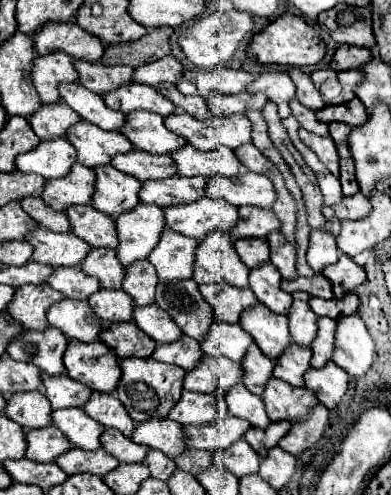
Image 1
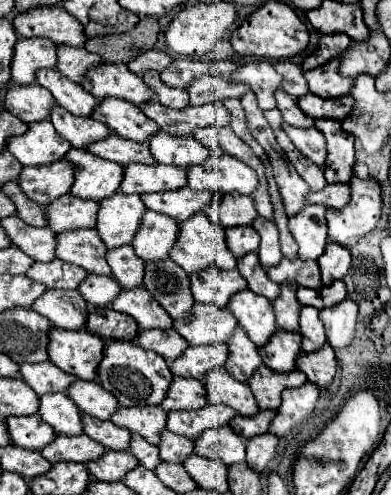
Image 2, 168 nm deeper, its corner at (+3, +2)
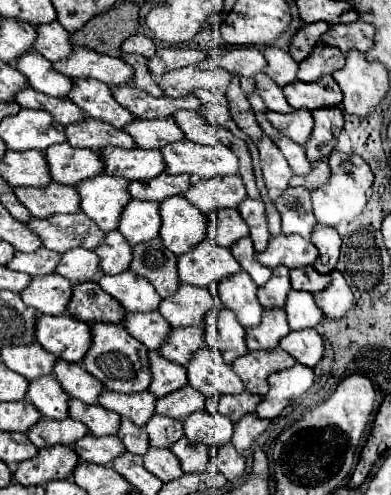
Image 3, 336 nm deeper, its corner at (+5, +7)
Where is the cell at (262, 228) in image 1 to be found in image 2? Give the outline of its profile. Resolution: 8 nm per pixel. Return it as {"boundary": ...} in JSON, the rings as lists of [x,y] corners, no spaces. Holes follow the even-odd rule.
{"boundary":[[[221,193],[215,195],[215,201],[205,207],[205,215],[213,223],[223,227],[237,227],[237,225],[251,225],[257,217],[253,199],[241,193]]]}

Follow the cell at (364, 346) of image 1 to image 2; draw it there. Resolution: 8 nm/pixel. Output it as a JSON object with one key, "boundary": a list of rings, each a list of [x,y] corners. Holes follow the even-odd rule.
{"boundary":[[[345,297],[341,303],[333,307],[321,309],[319,317],[325,323],[327,341],[333,349],[347,347],[353,341],[357,323],[357,303],[351,297]]]}

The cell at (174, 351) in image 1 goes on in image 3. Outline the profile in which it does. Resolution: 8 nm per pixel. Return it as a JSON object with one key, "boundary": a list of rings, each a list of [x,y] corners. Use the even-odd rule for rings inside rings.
{"boundary":[[[129,312],[123,320],[123,326],[149,350],[159,350],[171,332],[169,322],[159,312]]]}

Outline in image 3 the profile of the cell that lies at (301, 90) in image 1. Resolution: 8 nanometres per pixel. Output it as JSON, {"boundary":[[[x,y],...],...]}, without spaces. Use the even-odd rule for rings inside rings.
{"boundary":[[[265,48],[265,60],[267,60],[267,70],[265,74],[269,74],[269,78],[275,80],[275,84],[279,84],[281,88],[287,84],[293,84],[297,80],[297,72],[299,72],[299,64],[289,56],[289,52],[281,50],[281,48]]]}

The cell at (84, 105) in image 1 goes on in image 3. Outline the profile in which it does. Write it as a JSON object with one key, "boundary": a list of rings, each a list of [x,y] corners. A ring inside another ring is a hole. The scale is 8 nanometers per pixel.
{"boundary":[[[27,52],[23,54],[15,68],[27,76],[31,88],[47,94],[47,96],[55,96],[55,98],[67,98],[71,88],[73,88],[73,80],[69,80],[67,76],[61,76],[61,72],[57,72],[53,68],[53,64],[49,60],[45,60],[41,54],[37,52]]]}

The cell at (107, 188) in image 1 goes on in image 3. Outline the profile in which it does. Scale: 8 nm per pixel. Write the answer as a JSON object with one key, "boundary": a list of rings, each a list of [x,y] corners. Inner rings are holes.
{"boundary":[[[55,144],[45,150],[45,158],[49,162],[51,178],[57,184],[77,186],[83,180],[101,176],[105,172],[105,162],[99,152],[73,148],[69,144]]]}

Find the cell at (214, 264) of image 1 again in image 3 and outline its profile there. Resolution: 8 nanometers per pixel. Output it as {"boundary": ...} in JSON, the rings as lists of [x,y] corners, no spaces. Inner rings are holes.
{"boundary":[[[171,196],[161,204],[161,240],[175,256],[191,252],[209,236],[209,218],[185,196]]]}

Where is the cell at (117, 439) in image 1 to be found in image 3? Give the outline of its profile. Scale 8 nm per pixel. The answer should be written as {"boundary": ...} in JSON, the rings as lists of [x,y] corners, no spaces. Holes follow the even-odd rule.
{"boundary":[[[69,400],[69,416],[83,422],[93,436],[115,436],[121,426],[121,416],[101,406],[89,406],[81,400]]]}

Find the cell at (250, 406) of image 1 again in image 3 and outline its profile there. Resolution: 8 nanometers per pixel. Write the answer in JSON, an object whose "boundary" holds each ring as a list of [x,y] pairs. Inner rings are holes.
{"boundary":[[[205,346],[201,348],[201,352],[193,354],[193,360],[187,368],[187,378],[189,384],[207,398],[215,398],[217,394],[245,392],[245,386],[239,376],[229,364],[225,364],[221,352],[211,346]]]}

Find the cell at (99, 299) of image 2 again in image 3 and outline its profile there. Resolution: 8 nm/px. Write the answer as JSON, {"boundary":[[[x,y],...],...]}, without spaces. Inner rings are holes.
{"boundary":[[[85,248],[69,250],[61,258],[61,262],[57,266],[57,274],[65,276],[73,284],[97,282],[99,276],[101,276],[101,270],[99,270],[99,264],[97,264],[97,254],[89,252]]]}

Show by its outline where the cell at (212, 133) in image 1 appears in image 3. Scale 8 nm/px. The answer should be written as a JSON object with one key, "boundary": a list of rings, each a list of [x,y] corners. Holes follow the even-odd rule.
{"boundary":[[[119,86],[113,90],[113,96],[121,106],[131,110],[137,118],[147,118],[147,120],[169,118],[177,110],[201,112],[201,100],[193,94],[183,96],[183,98],[171,98],[171,96],[153,98],[135,86]]]}

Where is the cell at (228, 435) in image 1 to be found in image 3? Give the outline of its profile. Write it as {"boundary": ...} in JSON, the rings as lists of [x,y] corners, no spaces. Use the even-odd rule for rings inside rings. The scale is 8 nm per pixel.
{"boundary":[[[187,386],[181,388],[179,392],[173,392],[171,396],[159,398],[155,412],[161,416],[169,416],[175,420],[185,420],[187,416],[191,416],[193,412],[201,412],[207,410],[207,398],[201,396],[201,392],[197,392],[195,388]]]}

